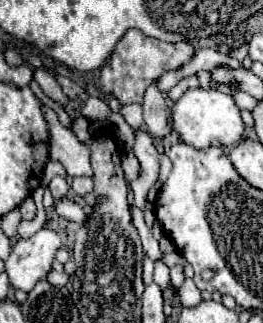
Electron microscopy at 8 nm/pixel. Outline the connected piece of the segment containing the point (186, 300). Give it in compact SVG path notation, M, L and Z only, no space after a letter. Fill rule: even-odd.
M185 279L185 283L179 287L179 297L183 307L195 307L201 303L201 291L195 287L193 279Z

